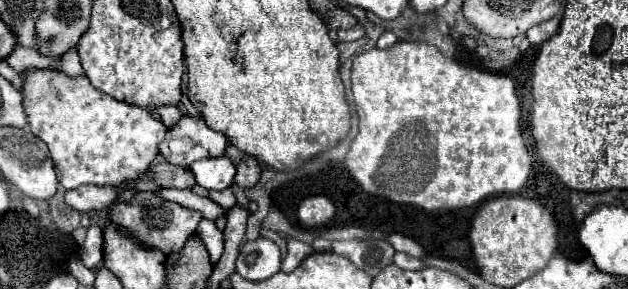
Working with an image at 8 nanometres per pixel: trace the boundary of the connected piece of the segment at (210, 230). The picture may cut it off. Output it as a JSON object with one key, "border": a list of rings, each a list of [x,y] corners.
{"border":[[[201,219],[199,227],[197,227],[197,235],[203,239],[203,243],[209,251],[210,261],[215,265],[223,253],[223,231],[219,231],[213,221]]]}

